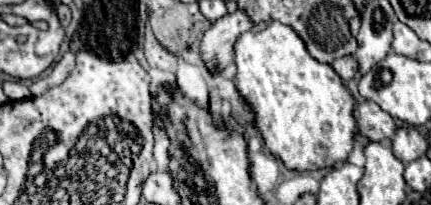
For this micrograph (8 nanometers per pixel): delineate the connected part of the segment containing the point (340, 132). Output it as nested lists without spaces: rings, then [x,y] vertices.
[[[271,21],[263,27],[257,25],[255,29],[243,33],[235,45],[235,63],[235,85],[239,93],[253,105],[257,127],[263,133],[267,149],[279,157],[287,169],[313,171],[327,165],[331,167],[349,157],[357,129],[357,121],[353,117],[355,101],[335,69],[327,63],[319,63],[309,55],[307,47],[303,47],[303,39],[299,39],[293,27]]]

